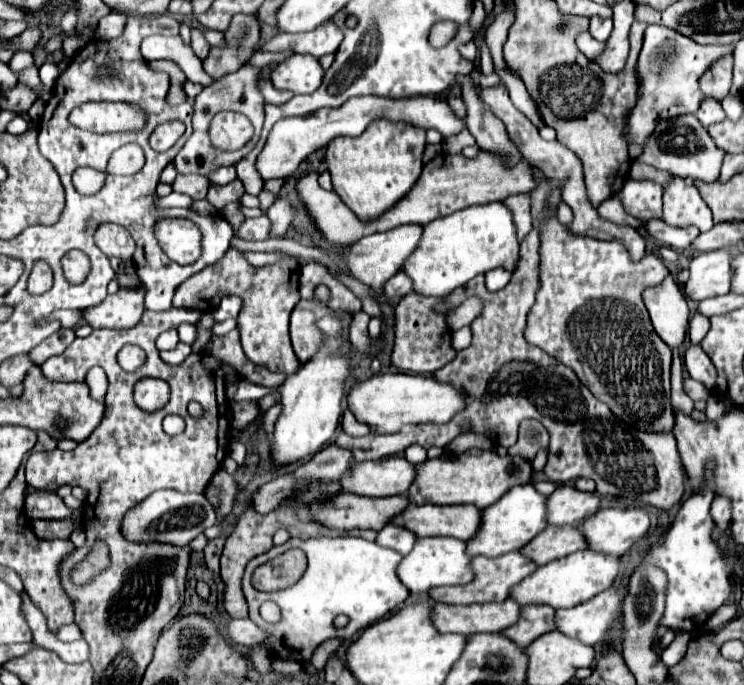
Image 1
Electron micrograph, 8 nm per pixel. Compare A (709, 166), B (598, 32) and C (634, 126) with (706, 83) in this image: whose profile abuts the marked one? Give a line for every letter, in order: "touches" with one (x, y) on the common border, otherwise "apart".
A: apart
B: apart
C: touches (704, 72)

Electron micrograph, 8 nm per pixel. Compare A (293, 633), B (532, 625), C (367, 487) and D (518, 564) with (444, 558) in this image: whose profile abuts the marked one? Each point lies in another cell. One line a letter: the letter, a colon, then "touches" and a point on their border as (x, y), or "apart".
A: touches (401, 580)
B: apart
C: apart
D: touches (457, 584)

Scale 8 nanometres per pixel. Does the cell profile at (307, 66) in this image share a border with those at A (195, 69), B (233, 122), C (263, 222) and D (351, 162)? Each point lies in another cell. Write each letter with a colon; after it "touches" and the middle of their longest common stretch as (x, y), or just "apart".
A: apart
B: apart
C: apart
D: apart

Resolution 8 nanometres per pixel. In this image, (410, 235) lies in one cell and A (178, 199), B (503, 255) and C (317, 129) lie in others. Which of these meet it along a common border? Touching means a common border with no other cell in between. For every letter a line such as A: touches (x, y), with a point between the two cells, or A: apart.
A: apart
B: touches (416, 247)
C: apart

